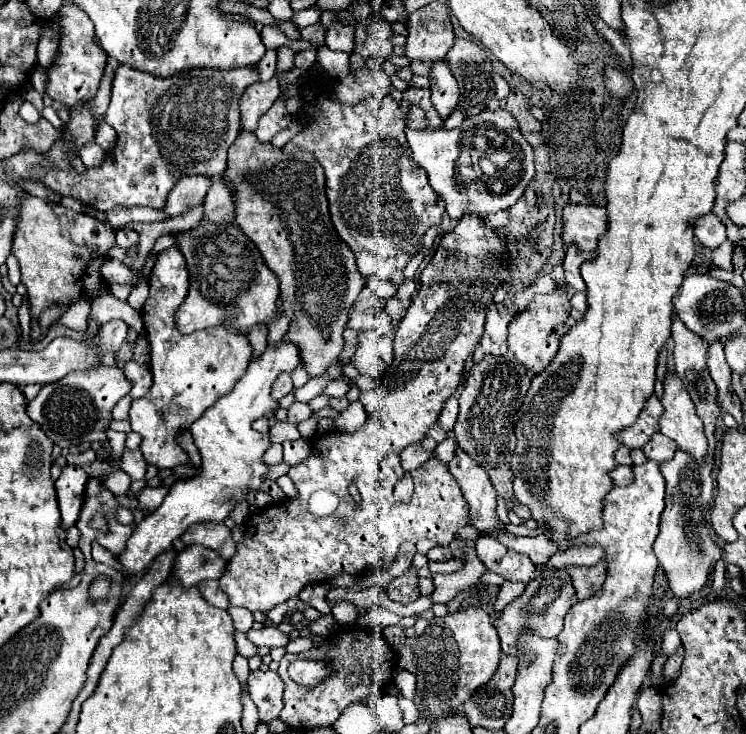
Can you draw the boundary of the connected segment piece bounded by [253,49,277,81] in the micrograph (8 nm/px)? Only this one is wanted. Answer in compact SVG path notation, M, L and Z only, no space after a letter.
M267 49L263 59L253 65L259 71L259 81L269 81L273 77L273 73L275 73L275 57L277 57L275 51Z

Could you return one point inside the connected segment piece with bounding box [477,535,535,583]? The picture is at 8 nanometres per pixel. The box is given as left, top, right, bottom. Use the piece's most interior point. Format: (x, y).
(513, 566)

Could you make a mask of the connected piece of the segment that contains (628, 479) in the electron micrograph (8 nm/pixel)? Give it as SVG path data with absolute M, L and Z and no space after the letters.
M615 467L611 471L611 479L619 487L627 487L633 483L633 469L631 467Z

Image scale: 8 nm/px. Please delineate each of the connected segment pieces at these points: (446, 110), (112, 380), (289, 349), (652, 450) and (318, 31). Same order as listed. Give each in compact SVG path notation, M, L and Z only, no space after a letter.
M439 61L433 65L433 71L429 75L431 79L431 103L441 115L441 119L447 119L459 101L459 87L455 77L451 75L451 69L447 67L447 61Z
M97 367L95 371L73 371L61 381L43 385L33 401L27 401L29 417L61 449L79 443L107 443L105 431L111 423L111 409L129 393L131 385L117 367Z
M283 337L277 347L267 347L259 359L253 359L249 363L247 373L235 385L235 391L231 391L231 395L219 399L191 425L189 431L201 455L201 471L187 481L173 483L165 495L163 505L135 527L123 555L119 557L121 565L129 573L143 573L157 555L171 551L173 541L189 525L199 521L221 523L251 491L261 489L261 483L269 473L269 465L263 461L263 453L271 447L271 441L265 433L255 431L251 425L255 419L277 409L277 401L271 397L275 375L281 371L291 373L299 365L299 349Z
M655 433L651 437L651 441L643 447L643 453L649 457L649 459L655 459L659 463L671 459L677 451L677 443L671 441L669 437L665 437L663 433Z
M301 27L299 33L303 35L303 39L313 41L313 43L323 43L323 41L325 41L325 31L323 31L323 27Z

